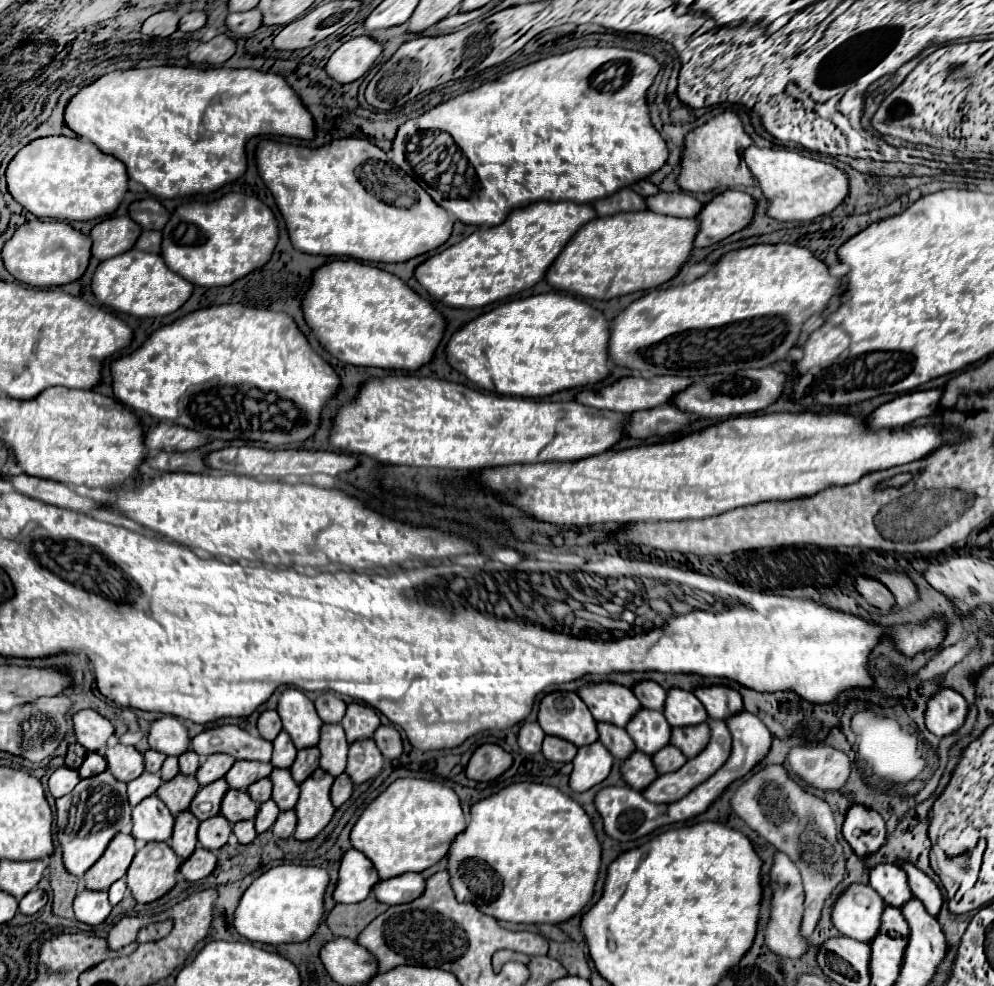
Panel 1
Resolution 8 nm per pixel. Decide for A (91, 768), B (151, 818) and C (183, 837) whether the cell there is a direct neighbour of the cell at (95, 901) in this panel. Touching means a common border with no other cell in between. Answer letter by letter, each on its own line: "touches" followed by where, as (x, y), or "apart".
A: apart
B: apart
C: apart

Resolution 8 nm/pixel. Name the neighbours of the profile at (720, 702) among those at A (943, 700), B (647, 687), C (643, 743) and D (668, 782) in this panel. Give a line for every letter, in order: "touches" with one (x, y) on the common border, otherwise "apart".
A: apart
B: apart
C: apart
D: touches (717, 718)

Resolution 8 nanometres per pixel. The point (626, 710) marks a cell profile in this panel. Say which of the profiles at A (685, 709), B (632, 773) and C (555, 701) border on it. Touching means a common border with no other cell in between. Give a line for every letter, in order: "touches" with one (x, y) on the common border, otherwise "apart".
A: apart
B: apart
C: touches (587, 706)

